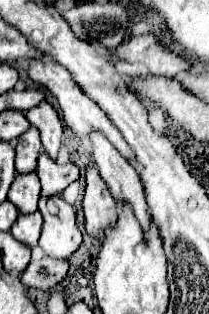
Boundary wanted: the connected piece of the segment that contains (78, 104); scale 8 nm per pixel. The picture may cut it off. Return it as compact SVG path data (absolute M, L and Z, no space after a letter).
M42 56L38 60L32 60L32 66L28 70L30 78L50 90L54 94L54 98L58 100L60 104L60 110L64 112L64 122L68 124L68 128L76 134L76 136L82 136L82 138L88 138L92 132L102 132L106 134L106 138L116 146L116 150L130 162L130 164L136 164L136 158L132 158L132 148L128 146L128 142L122 140L122 134L116 130L116 126L112 126L112 120L108 118L108 114L104 114L104 110L100 110L100 106L96 106L96 102L92 102L84 92L80 92L80 86L76 86L76 82L72 82L72 74L68 74L68 70L64 70L64 66L60 66L54 58L48 58L48 56Z

